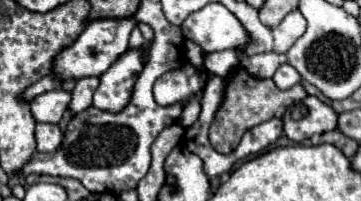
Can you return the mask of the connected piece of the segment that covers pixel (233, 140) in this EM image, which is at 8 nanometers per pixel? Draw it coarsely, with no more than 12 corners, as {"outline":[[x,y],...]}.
{"outline":[[237,66],[227,76],[209,140],[231,154],[243,132],[303,100]]}

